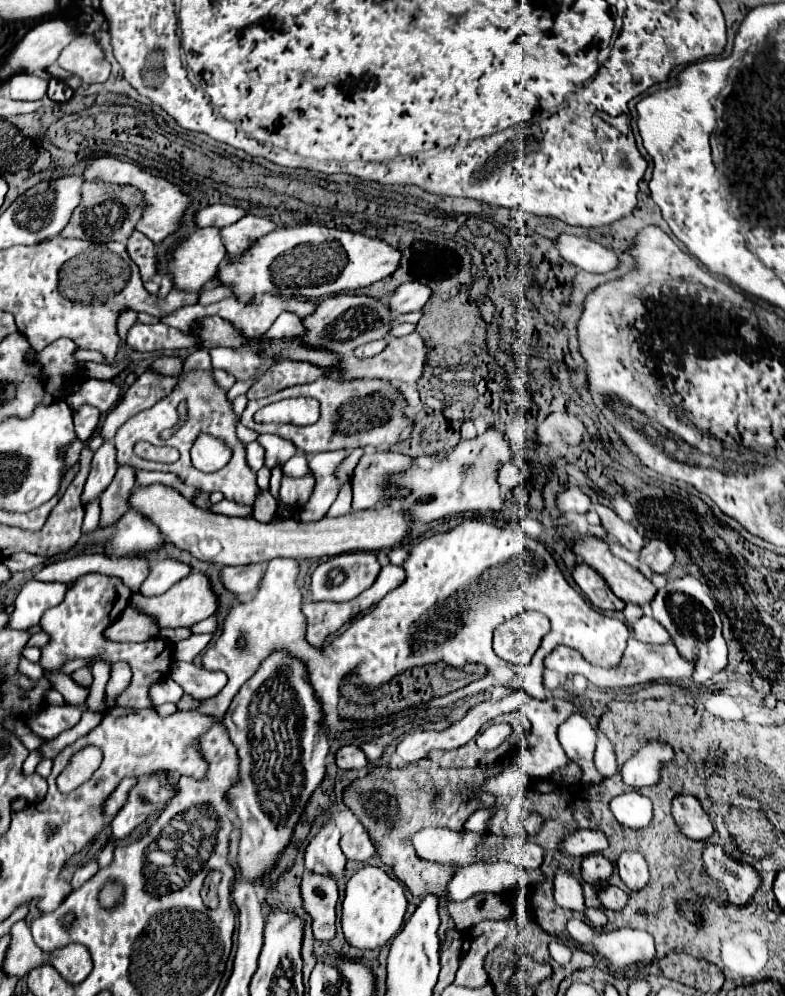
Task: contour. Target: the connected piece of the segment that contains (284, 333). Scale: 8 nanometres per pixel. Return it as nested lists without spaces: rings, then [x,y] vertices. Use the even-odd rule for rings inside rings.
[[[284,311],[265,334],[252,339],[292,338],[303,335],[303,333],[305,333],[305,328],[301,323],[296,323],[295,319],[293,313]]]

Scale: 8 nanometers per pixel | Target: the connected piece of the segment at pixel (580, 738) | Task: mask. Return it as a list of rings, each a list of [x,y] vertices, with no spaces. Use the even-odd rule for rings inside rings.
[[[571,715],[571,719],[559,727],[559,741],[567,757],[577,763],[583,773],[595,773],[595,739],[591,725],[579,715]]]

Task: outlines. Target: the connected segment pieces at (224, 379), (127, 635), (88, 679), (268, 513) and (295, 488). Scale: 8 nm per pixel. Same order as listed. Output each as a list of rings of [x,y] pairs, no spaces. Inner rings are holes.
[[[211,371],[211,373],[213,373],[213,379],[217,381],[217,385],[219,385],[221,389],[225,389],[225,391],[229,391],[231,385],[235,383],[235,379],[233,379],[227,371]]]
[[[127,607],[103,635],[109,641],[145,641],[155,637],[157,629],[159,627],[153,619],[145,619],[145,615],[137,615],[137,611]]]
[[[81,667],[81,669],[77,669],[77,671],[73,671],[71,673],[71,679],[77,683],[77,685],[81,685],[81,687],[91,687],[91,683],[93,683],[93,675],[91,675],[91,667]]]
[[[259,491],[257,497],[255,497],[255,503],[253,503],[251,517],[257,519],[257,521],[261,521],[261,523],[269,523],[273,519],[275,511],[277,511],[275,497],[269,491]]]
[[[305,475],[299,479],[287,477],[285,485],[281,485],[281,489],[279,489],[279,503],[285,503],[293,509],[301,509],[311,497],[313,485],[315,485],[313,475]]]

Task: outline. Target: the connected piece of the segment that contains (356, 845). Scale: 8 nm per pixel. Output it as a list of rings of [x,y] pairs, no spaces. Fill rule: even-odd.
[[[350,810],[338,811],[334,821],[341,828],[341,849],[347,859],[369,861],[375,855],[375,845],[369,839],[367,829]]]

